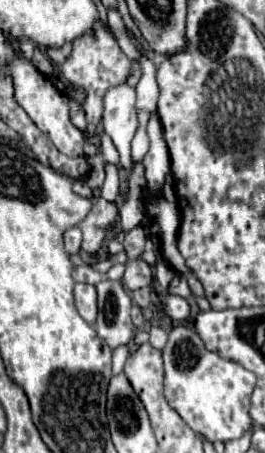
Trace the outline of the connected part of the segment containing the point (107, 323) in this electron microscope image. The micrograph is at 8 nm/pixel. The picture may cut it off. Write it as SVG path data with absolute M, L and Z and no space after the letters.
M100 281L98 289L98 319L94 329L110 349L128 345L134 337L130 319L132 299L120 281Z

